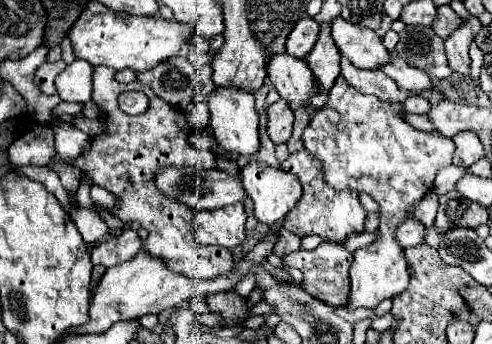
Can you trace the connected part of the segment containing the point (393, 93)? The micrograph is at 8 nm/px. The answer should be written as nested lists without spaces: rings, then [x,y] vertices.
[[[340,59],[340,73],[342,77],[354,87],[358,89],[360,93],[366,93],[366,95],[376,95],[378,99],[382,101],[390,101],[390,103],[402,103],[410,93],[406,91],[400,91],[396,87],[396,83],[380,73],[380,71],[362,71],[358,67],[354,67],[348,59]]]

